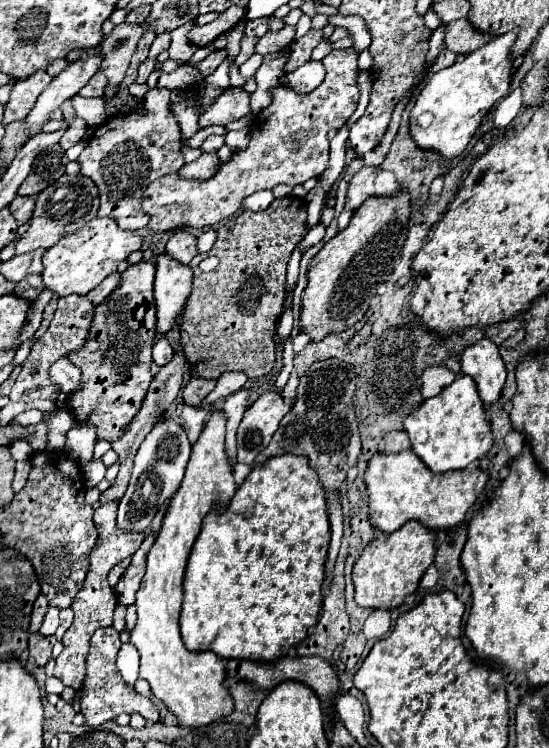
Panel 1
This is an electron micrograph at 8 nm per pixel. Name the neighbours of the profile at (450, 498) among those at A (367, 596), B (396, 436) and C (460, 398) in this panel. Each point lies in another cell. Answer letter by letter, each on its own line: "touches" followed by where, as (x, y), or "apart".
A: touches (405, 523)
B: touches (395, 452)
C: touches (429, 467)

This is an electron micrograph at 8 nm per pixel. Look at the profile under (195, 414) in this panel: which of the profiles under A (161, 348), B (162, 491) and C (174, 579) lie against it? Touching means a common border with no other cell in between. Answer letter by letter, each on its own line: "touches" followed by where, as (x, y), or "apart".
A: apart
B: touches (186, 435)
C: touches (199, 435)

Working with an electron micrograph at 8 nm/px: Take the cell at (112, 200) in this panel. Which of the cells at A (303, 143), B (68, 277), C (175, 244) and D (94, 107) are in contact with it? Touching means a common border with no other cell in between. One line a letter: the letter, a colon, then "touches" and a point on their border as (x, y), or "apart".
A: touches (142, 195)
B: touches (118, 225)
C: apart
D: touches (102, 123)

